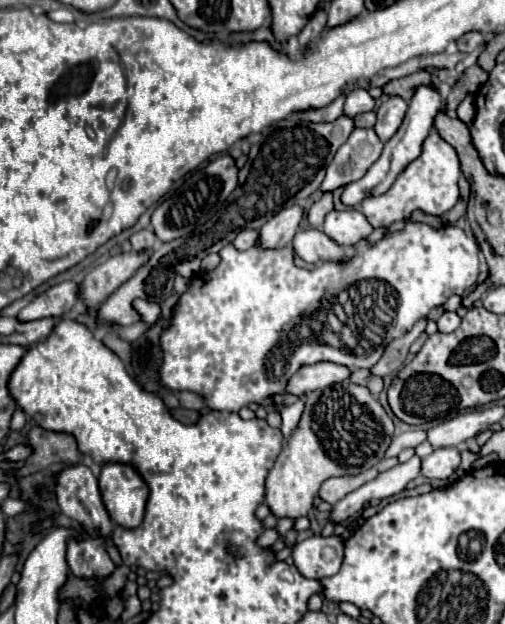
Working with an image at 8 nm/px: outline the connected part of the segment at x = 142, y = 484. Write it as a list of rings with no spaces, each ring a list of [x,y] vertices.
[[[108,462],[102,466],[98,482],[110,518],[124,528],[136,528],[150,496],[150,488],[138,470],[132,464]]]

